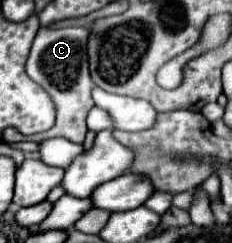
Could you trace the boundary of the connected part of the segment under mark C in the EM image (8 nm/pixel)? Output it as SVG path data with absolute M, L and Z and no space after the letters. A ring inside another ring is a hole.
M40 27L38 29L30 57L26 61L26 73L34 83L38 83L52 97L52 103L56 107L56 125L44 133L34 135L34 141L64 137L78 145L84 143L84 135L88 131L86 115L94 105L92 79L88 73L88 57L86 57L86 39L88 39L88 29L84 27L64 27L64 29Z

